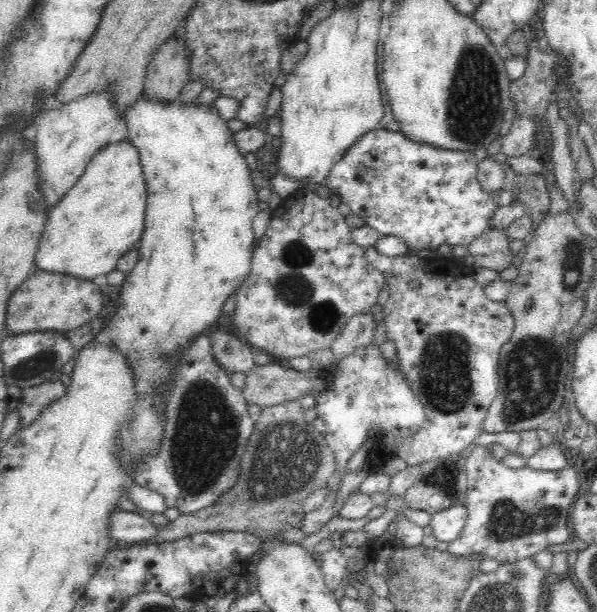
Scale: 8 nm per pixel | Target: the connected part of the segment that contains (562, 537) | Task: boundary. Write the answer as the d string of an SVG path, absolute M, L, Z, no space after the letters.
M479 445L471 456L466 459L467 496L462 505L468 512L466 525L461 536L444 544L442 547L453 555L478 555L485 559L493 557L500 564L511 563L535 556L536 553L547 549L549 545L566 545L571 539L567 521L569 509L579 492L579 479L575 467L568 465L559 471L545 472L530 469L527 465L521 469L510 469L507 465L496 461L488 453L487 447Z

